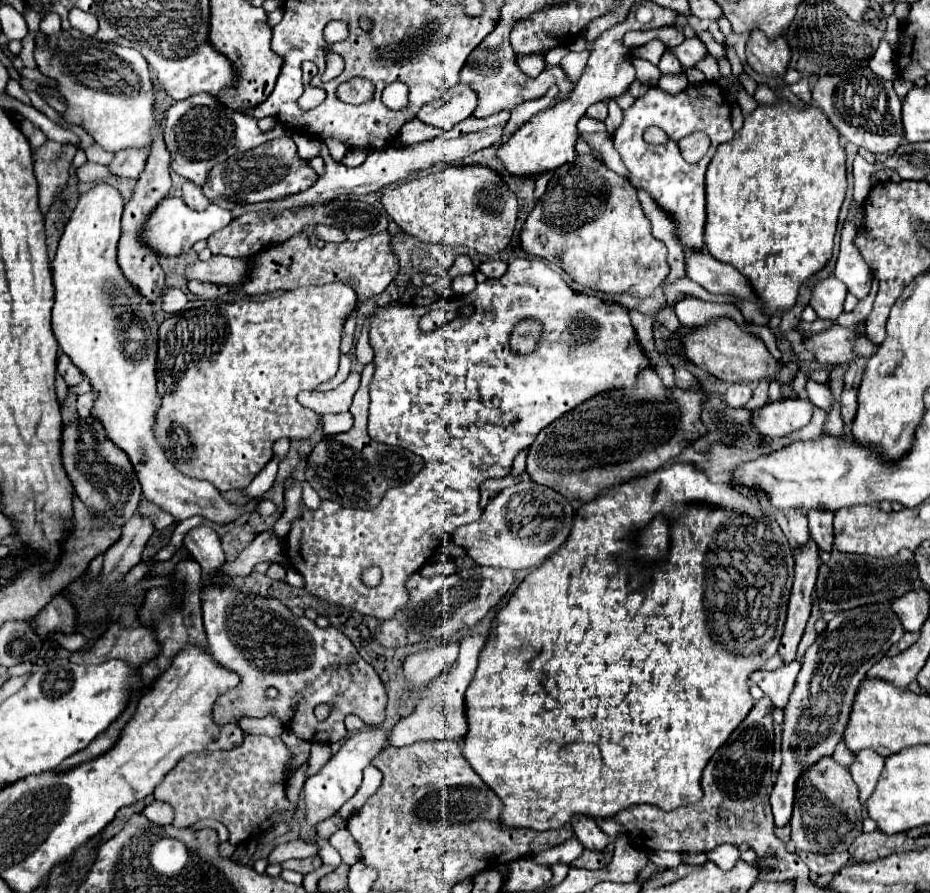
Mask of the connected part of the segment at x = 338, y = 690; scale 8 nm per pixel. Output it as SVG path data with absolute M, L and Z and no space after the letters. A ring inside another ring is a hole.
M197 526L185 536L185 548L191 552L191 556L201 564L201 578L203 578L203 622L205 622L205 632L209 640L209 650L211 656L217 660L219 666L235 672L241 682L237 688L229 690L227 694L221 694L213 706L213 720L223 726L231 724L233 720L241 718L265 718L265 716L277 716L281 724L291 730L297 738L303 738L307 742L321 742L321 744L333 744L339 742L347 736L345 730L345 716L353 714L359 716L367 726L377 726L385 722L385 706L387 706L387 692L385 686L379 678L379 674L373 670L371 664L367 664L353 642L335 626L319 628L313 620L307 616L295 616L283 602L277 598L265 598L257 594L243 594L239 590L229 588L229 584L219 584L219 572L221 566L225 564L225 554L219 542L219 536L207 528L207 526ZM267 688L277 688L279 694L277 698L267 698L265 690ZM317 704L333 704L333 712L327 720L319 722L313 716L313 710Z

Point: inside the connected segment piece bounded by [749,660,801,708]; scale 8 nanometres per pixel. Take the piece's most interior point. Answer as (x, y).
(777, 684)

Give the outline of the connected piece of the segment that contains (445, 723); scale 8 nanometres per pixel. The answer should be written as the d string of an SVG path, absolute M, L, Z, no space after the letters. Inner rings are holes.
M465 636L461 640L461 650L457 662L445 670L443 674L435 676L417 704L417 710L413 710L411 716L399 720L391 734L389 734L389 744L403 748L409 744L415 744L419 740L449 740L449 742L461 742L467 734L467 714L465 714L465 690L471 684L475 670L477 670L477 660L479 652L485 644L483 636Z

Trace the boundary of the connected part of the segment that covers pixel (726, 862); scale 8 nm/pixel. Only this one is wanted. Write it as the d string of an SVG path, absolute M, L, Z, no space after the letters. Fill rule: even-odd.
M719 844L711 852L707 852L707 858L717 866L721 866L721 870L731 870L739 858L739 850L737 846L731 846L731 844Z

